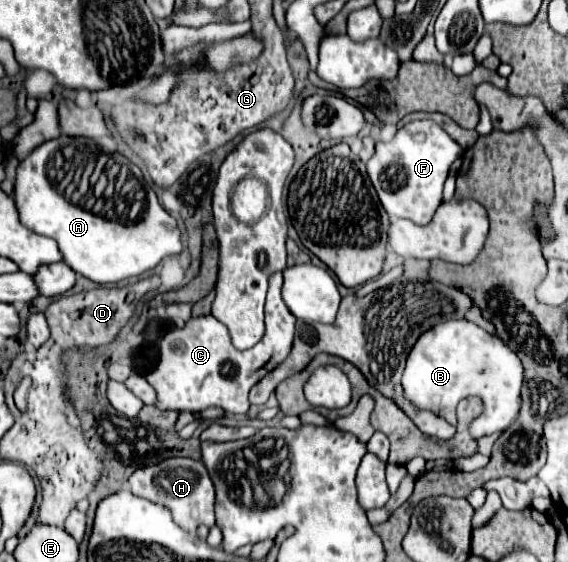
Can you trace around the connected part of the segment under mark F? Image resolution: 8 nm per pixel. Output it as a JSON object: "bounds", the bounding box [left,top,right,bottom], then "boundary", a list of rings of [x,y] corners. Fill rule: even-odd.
{"bounds":[367,120,463,224],"boundary":[[[419,120],[399,128],[391,142],[377,142],[375,154],[367,162],[367,174],[391,218],[407,218],[415,224],[429,224],[439,204],[443,204],[443,184],[449,176],[449,168],[461,156],[463,148],[447,136],[441,126]]]}

